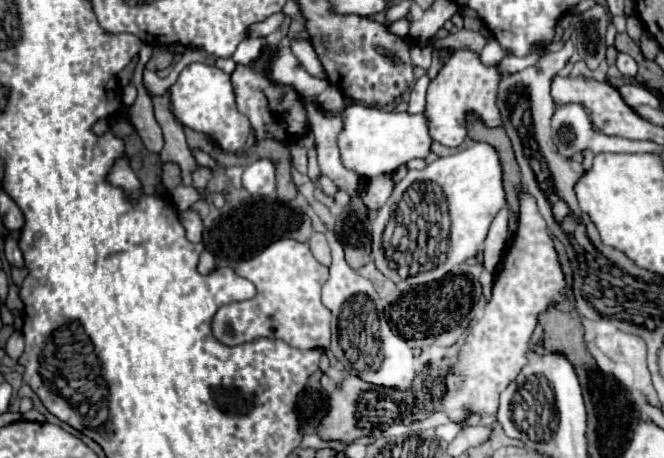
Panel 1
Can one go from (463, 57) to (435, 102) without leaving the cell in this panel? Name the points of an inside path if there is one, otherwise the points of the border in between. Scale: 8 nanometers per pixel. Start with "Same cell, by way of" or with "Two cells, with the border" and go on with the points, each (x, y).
Same cell, by way of (453, 81)

